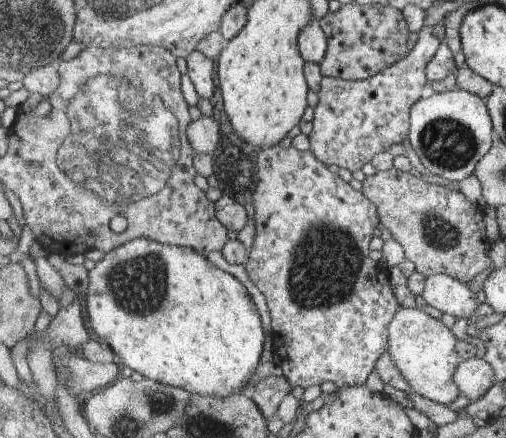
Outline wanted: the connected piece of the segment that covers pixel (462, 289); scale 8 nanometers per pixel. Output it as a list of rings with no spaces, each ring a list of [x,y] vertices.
[[[434,275],[426,280],[422,299],[427,305],[441,313],[461,318],[471,316],[477,310],[476,294],[469,290],[469,284],[460,282],[450,275]]]

